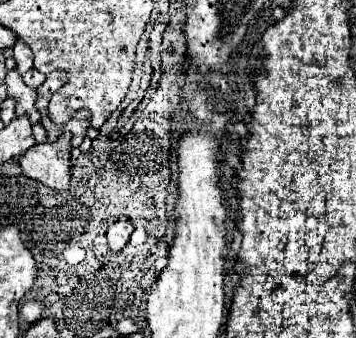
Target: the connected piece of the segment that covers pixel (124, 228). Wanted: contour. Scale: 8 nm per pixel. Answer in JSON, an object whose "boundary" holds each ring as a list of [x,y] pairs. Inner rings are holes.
{"boundary":[[[126,217],[118,219],[116,223],[112,223],[112,225],[108,227],[108,231],[106,231],[110,249],[112,249],[112,251],[120,251],[120,249],[124,249],[124,245],[128,243],[132,231],[134,231],[134,227],[132,227],[132,223],[130,223]]]}

